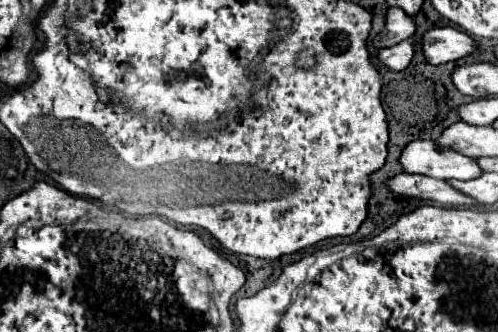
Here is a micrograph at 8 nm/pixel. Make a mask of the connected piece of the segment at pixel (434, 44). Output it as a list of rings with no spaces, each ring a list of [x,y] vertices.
[[[452,26],[426,30],[422,36],[422,52],[430,64],[442,64],[458,60],[474,52],[476,42],[462,30]]]

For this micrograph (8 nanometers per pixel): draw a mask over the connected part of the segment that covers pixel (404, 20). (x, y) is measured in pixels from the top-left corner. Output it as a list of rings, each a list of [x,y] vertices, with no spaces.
[[[390,8],[386,12],[386,24],[384,24],[384,30],[372,40],[372,44],[376,48],[388,48],[388,46],[394,46],[406,38],[410,38],[414,34],[414,22],[412,18],[408,18],[402,10],[396,10],[396,8]]]

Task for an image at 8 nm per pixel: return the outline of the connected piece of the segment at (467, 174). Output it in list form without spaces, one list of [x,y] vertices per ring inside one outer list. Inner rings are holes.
[[[414,140],[414,142],[408,142],[400,154],[400,166],[404,172],[408,174],[422,174],[422,176],[430,176],[430,178],[436,178],[436,180],[450,180],[450,178],[456,178],[456,180],[472,180],[472,178],[478,178],[482,174],[482,170],[476,166],[476,160],[474,158],[468,158],[464,154],[456,154],[454,150],[436,150],[434,142],[432,140]]]

